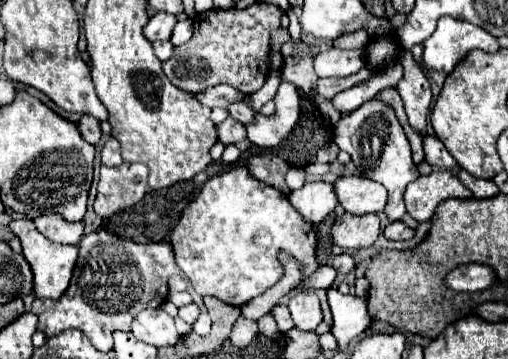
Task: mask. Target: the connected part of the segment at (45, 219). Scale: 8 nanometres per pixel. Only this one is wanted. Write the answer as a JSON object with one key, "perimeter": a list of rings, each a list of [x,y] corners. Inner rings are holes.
{"perimeter":[[[58,214],[36,216],[34,224],[46,238],[50,238],[52,242],[58,242],[58,244],[78,244],[84,236],[82,220],[70,224],[68,220],[64,220],[64,216],[58,216]]]}

